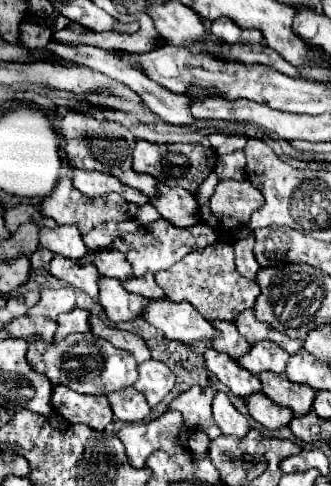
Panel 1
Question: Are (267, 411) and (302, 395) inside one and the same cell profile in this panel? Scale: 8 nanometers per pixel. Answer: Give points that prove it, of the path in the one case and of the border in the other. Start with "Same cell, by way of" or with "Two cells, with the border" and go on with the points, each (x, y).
Two cells, with the border (262, 391), (266, 396), (268, 396), (270, 400), (272, 400), (274, 404), (277, 404), (277, 407), (289, 408), (289, 411), (294, 412), (295, 416)

